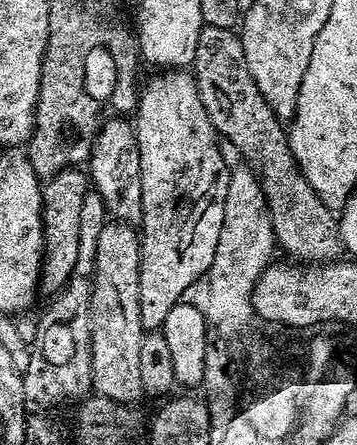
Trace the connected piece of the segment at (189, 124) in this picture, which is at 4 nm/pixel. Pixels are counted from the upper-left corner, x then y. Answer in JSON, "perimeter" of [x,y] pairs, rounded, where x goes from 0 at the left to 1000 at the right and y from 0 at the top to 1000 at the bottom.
{"perimeter":[[[454,157],[445,171],[395,191],[387,229],[370,254],[381,319],[392,337],[398,411],[398,499],[392,555],[392,724],[401,739],[443,742],[487,683],[543,636],[563,631],[594,598],[605,544],[616,544],[616,499],[627,499],[627,436],[639,436],[644,378],[611,335],[616,312],[560,229],[541,169],[521,157]]]}

